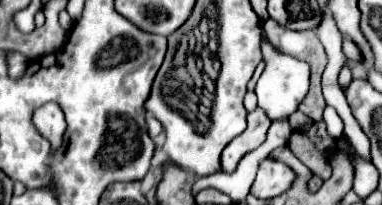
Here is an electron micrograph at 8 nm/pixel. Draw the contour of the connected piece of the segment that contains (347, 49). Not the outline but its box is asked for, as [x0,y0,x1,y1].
[342,36,362,64]

